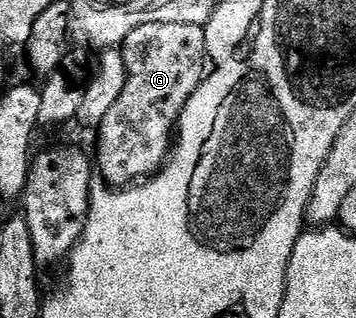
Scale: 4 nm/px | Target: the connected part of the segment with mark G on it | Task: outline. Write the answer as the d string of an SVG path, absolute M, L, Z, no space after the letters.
M144 24L136 32L128 35L120 47L126 65L126 83L124 90L112 104L108 116L96 127L98 134L97 173L103 174L105 181L114 188L133 186L162 169L172 149L172 135L178 125L178 117L188 104L192 92L200 88L208 73L208 55L206 53L206 31L196 24Z

